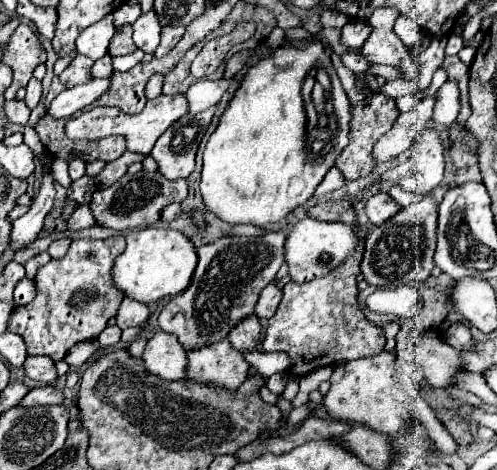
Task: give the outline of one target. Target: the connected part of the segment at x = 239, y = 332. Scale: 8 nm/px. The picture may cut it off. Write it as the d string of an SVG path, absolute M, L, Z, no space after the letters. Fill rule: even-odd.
M254 315L254 317L248 317L246 321L242 321L242 325L236 325L230 331L228 341L232 343L232 347L236 351L246 353L246 351L252 351L252 349L258 347L258 343L260 343L260 331L262 331L260 319Z

